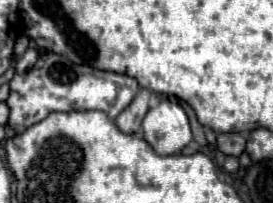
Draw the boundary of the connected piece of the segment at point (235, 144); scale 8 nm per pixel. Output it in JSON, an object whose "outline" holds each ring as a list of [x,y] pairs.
{"outline":[[[220,133],[216,143],[218,151],[230,157],[240,157],[244,153],[244,145],[246,145],[246,139],[240,133]]]}

